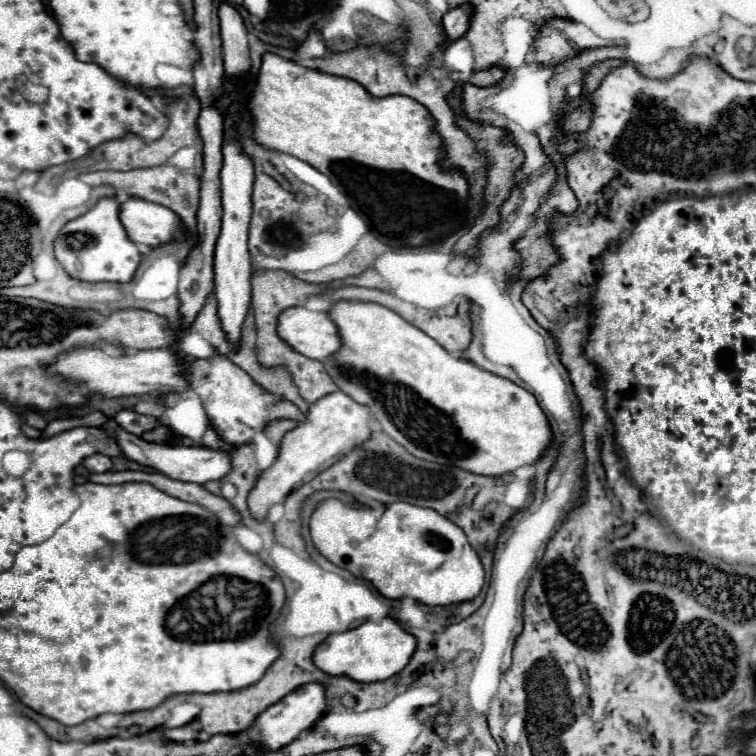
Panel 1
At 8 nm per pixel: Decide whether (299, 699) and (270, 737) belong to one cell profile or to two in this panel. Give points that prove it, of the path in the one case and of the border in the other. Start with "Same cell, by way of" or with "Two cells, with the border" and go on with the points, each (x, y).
Same cell, by way of (278, 723)

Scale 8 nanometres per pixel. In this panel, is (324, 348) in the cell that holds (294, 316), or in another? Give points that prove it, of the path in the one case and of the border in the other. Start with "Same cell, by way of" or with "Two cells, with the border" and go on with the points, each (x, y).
Same cell, by way of (328, 343)

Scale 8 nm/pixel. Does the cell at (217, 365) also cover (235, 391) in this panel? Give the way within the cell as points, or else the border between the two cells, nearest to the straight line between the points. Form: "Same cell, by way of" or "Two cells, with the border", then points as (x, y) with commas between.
Same cell, by way of (235, 383)

